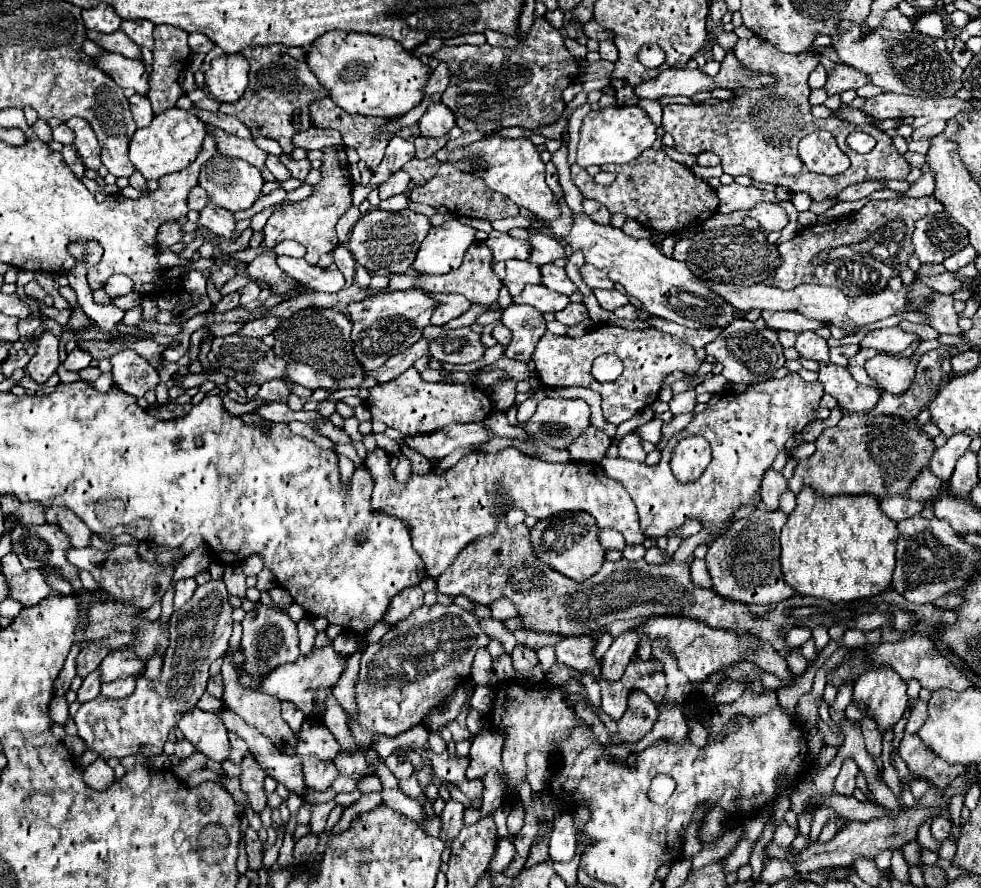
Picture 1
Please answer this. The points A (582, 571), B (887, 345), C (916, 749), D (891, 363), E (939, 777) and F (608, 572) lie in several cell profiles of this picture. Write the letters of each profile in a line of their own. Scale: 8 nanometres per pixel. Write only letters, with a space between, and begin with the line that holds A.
A
B
C E
D
F

